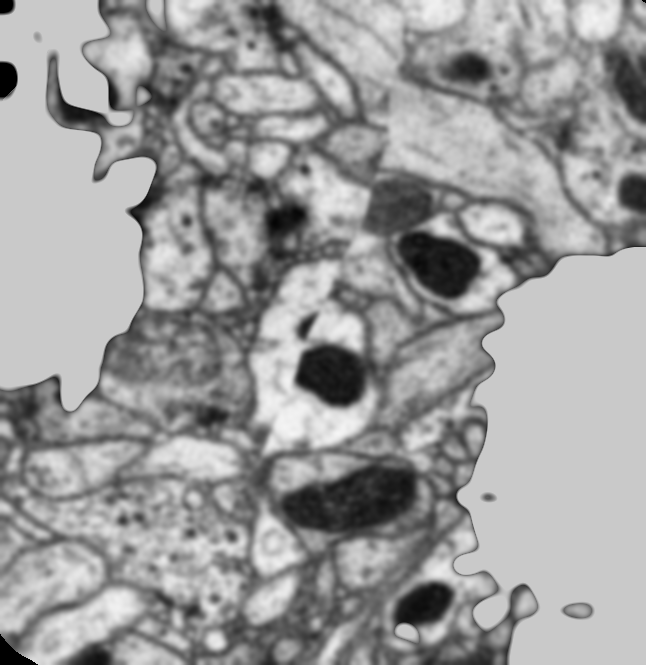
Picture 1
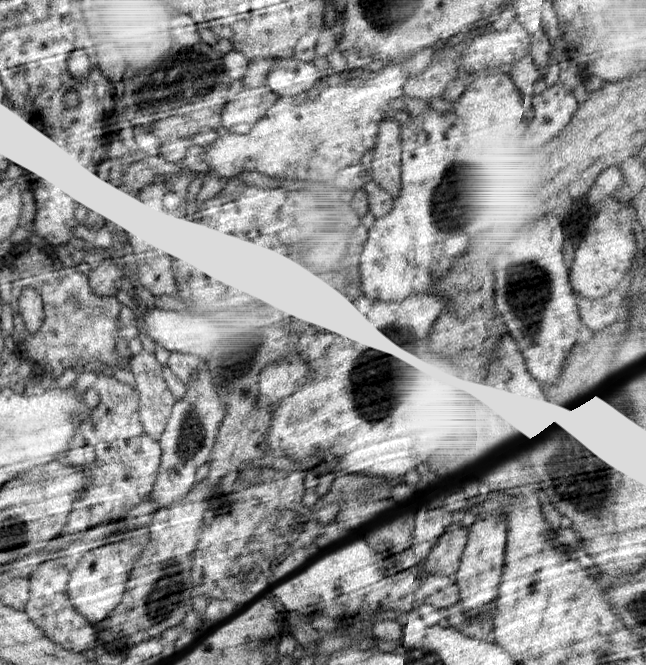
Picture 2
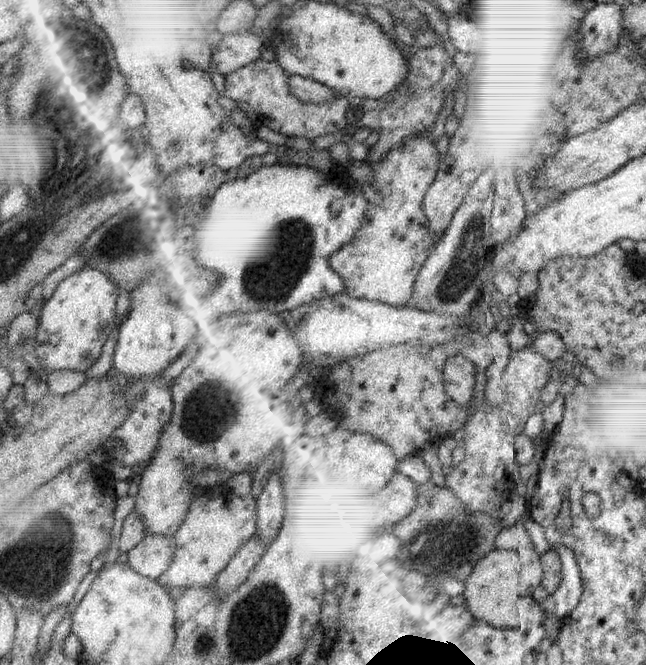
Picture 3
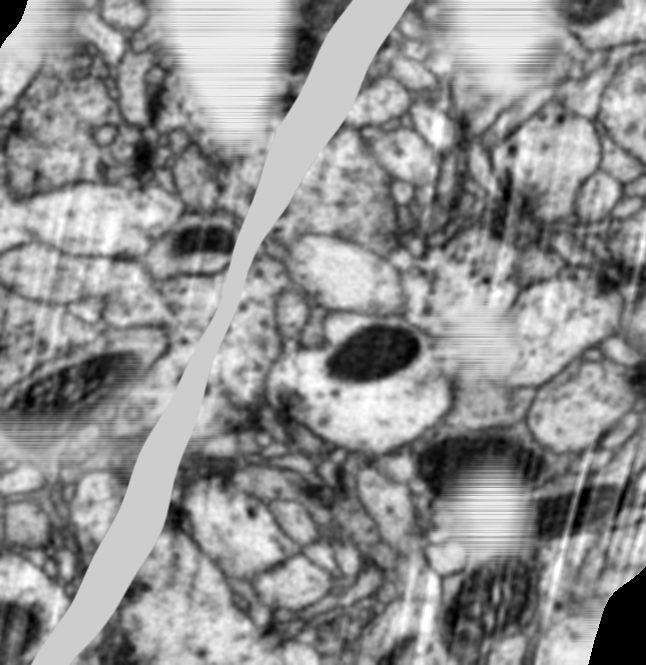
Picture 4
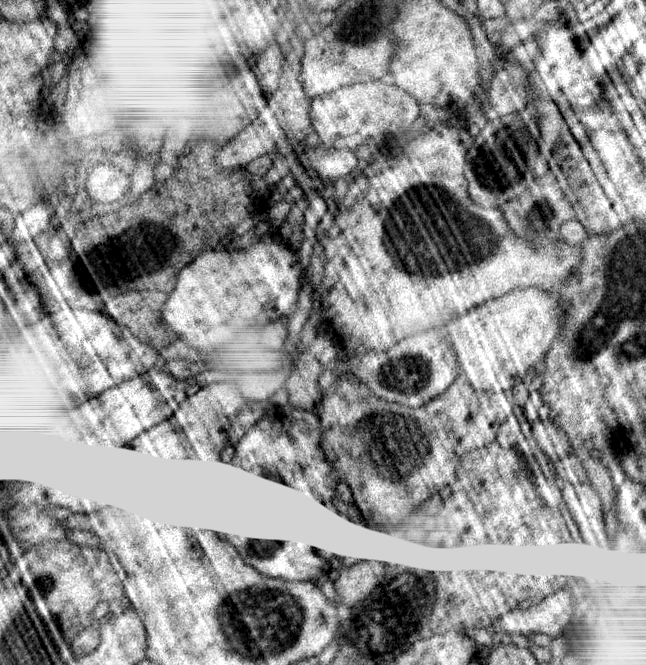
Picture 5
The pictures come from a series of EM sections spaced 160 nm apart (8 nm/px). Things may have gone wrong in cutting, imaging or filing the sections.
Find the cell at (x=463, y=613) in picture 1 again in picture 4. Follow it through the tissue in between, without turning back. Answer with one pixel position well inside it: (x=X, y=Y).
(x=383, y=99)

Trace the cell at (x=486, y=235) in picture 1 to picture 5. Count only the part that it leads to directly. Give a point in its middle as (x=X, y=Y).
(x=72, y=357)

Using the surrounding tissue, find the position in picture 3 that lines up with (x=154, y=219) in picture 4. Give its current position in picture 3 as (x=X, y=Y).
(x=491, y=264)

